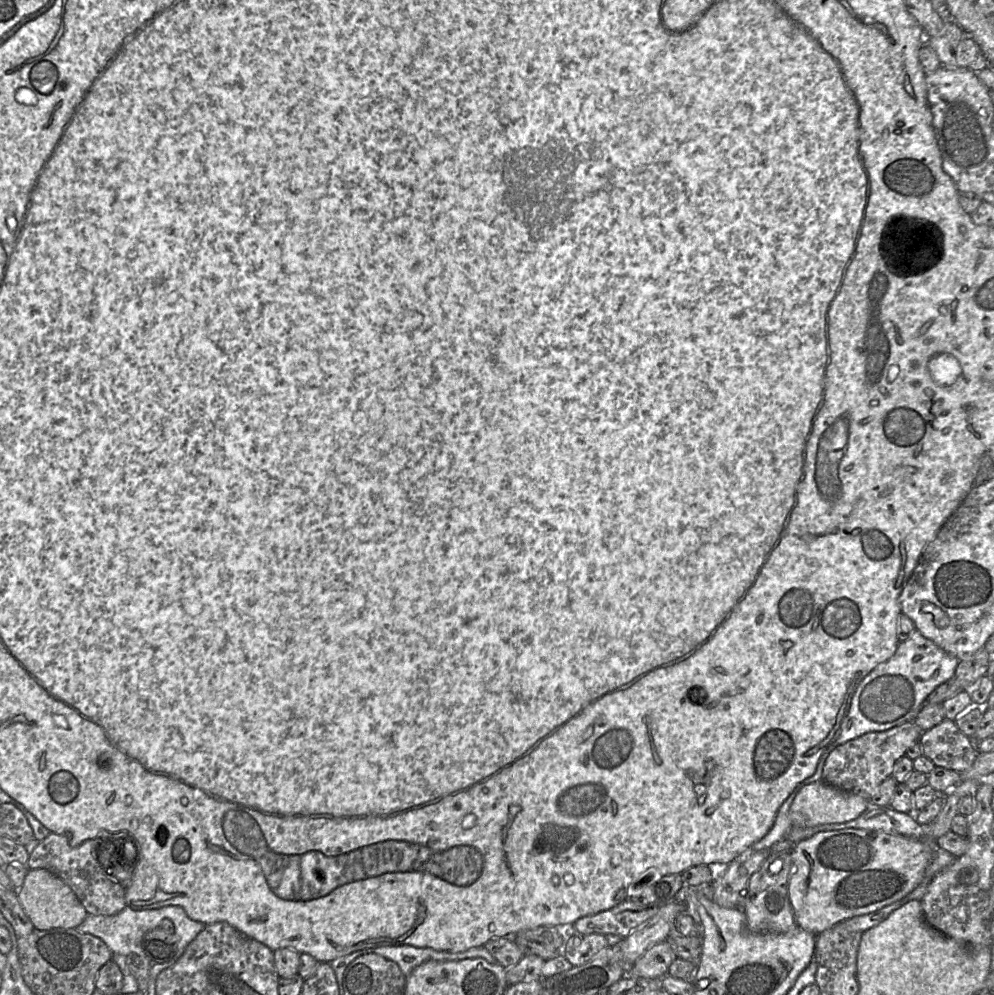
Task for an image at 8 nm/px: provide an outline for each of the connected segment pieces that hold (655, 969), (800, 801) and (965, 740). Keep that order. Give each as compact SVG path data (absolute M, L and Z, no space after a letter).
M664 940L647 949L641 957L627 967L627 973L642 978L662 978L676 958L671 946Z
M823 781L805 785L789 809L793 827L815 827L857 818L868 806L863 796L837 789Z
M944 719L923 732L918 742L921 745L922 755L929 758L935 766L951 769L958 773L970 768L978 753L973 739L966 736L950 719Z

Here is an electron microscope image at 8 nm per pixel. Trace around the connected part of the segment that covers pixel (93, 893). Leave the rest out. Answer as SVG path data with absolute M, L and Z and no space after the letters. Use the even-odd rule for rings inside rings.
M50 832L29 855L27 866L29 869L45 869L63 880L88 914L111 916L126 907L124 886L105 871L105 866L113 867L113 861L100 850L100 859L98 854L96 862L96 840L89 839L78 846L71 846L65 836Z

